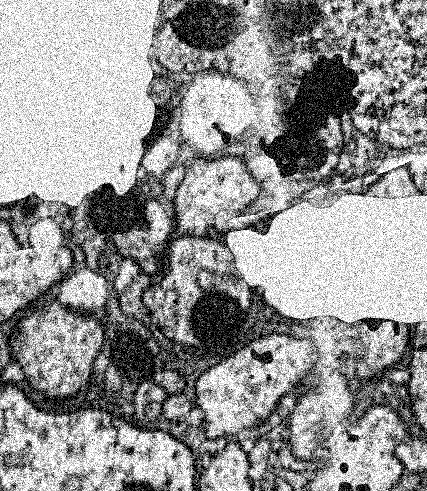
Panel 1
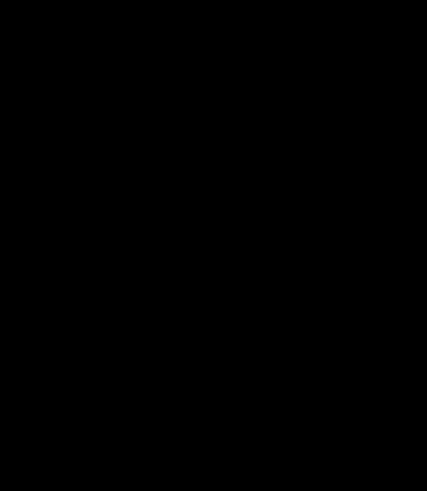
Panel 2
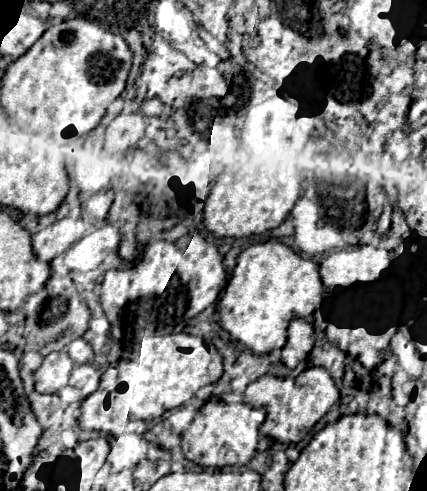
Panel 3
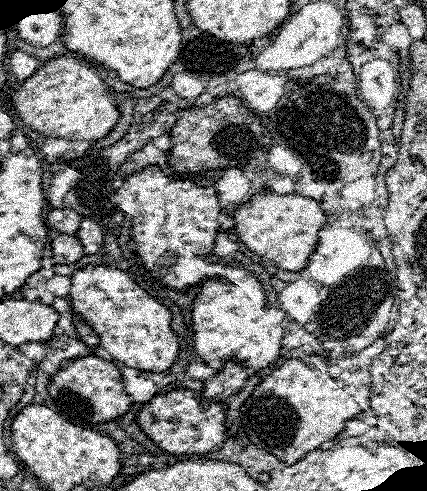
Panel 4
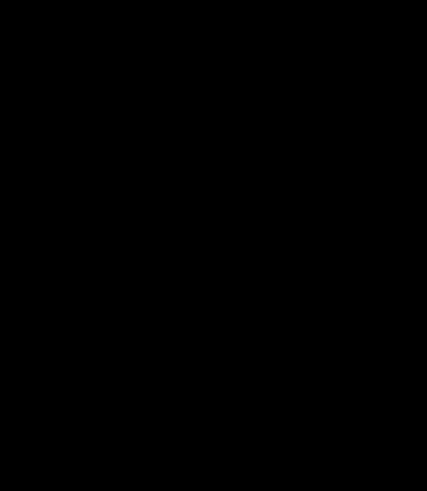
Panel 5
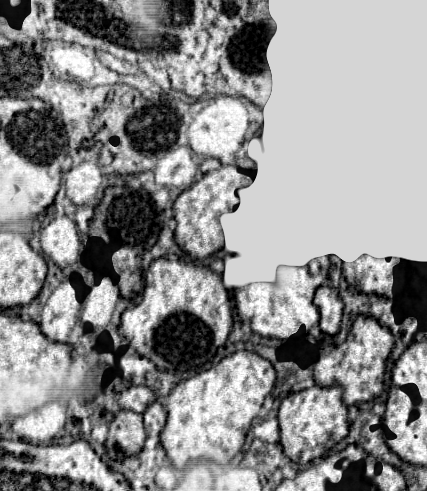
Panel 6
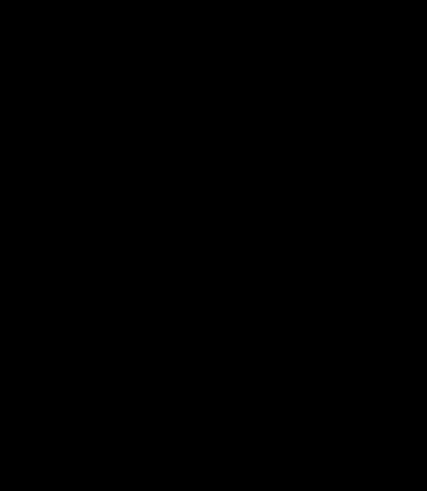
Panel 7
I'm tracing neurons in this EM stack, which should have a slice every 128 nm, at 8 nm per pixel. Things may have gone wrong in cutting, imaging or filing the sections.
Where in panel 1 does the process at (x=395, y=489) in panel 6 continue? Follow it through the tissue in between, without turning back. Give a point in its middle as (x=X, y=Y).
(x=417, y=456)

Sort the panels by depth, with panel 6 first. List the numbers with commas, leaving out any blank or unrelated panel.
6, 3, 1, 4

